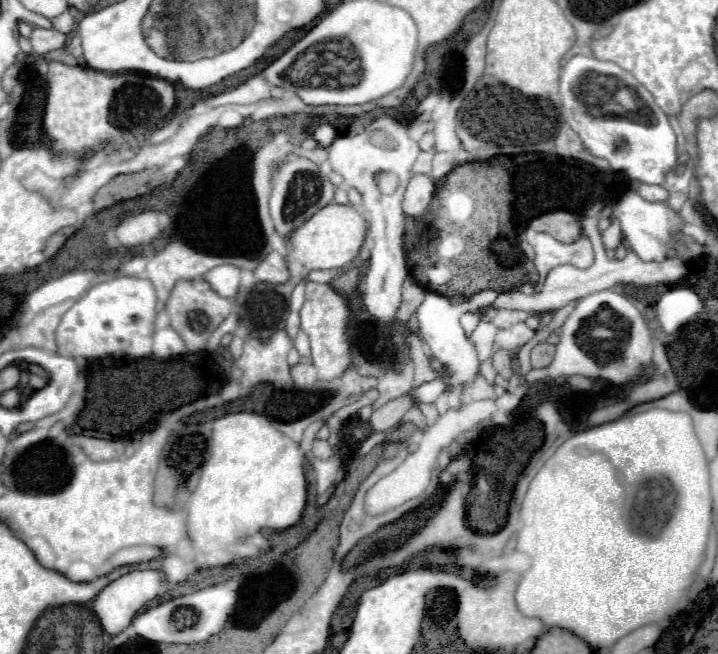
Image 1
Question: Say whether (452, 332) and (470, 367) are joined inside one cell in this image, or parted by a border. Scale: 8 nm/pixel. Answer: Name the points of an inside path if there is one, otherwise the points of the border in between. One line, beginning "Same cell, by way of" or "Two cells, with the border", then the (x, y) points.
Same cell, by way of (463, 350)

